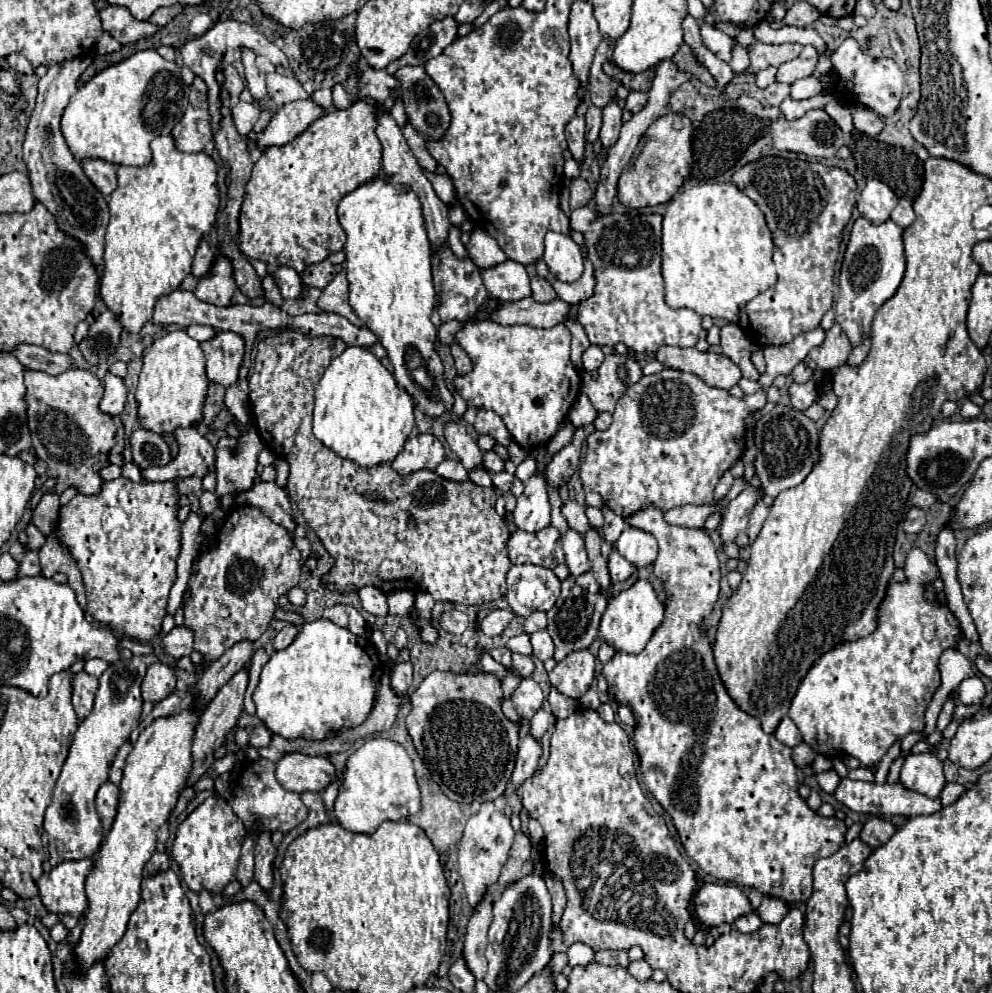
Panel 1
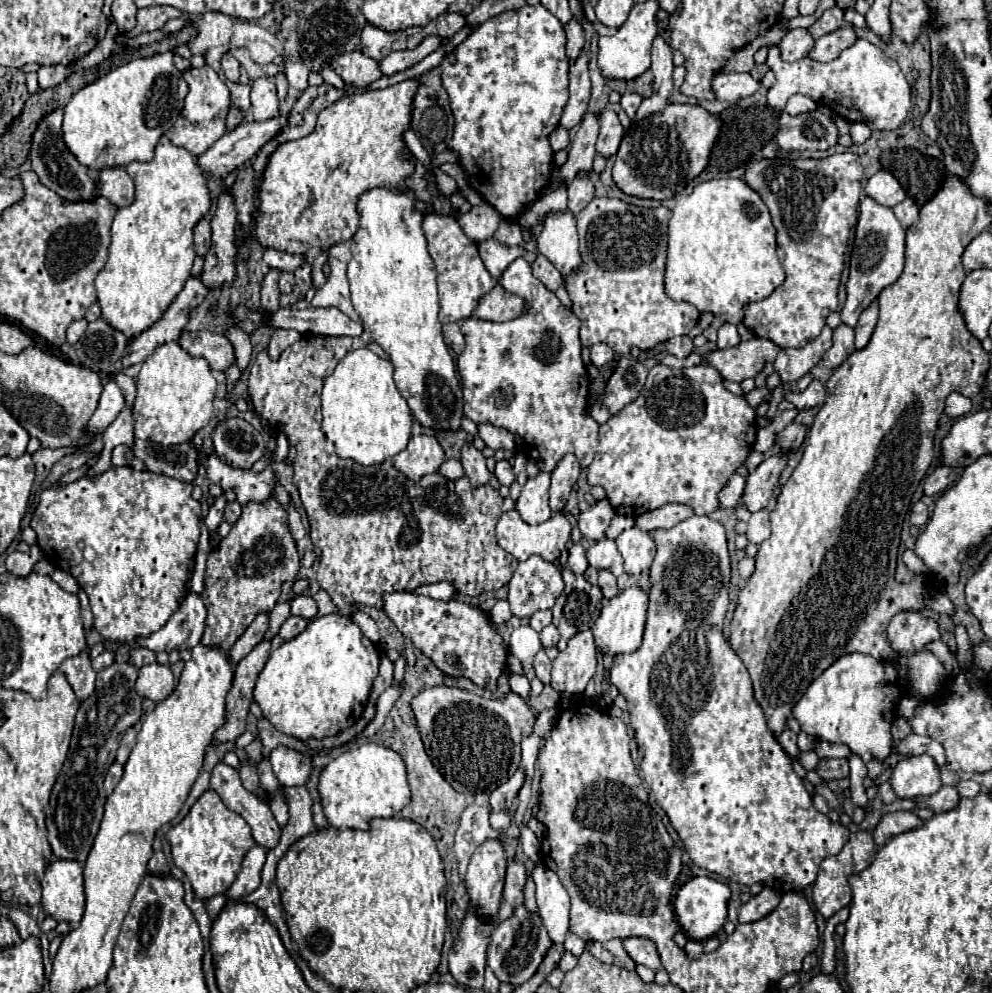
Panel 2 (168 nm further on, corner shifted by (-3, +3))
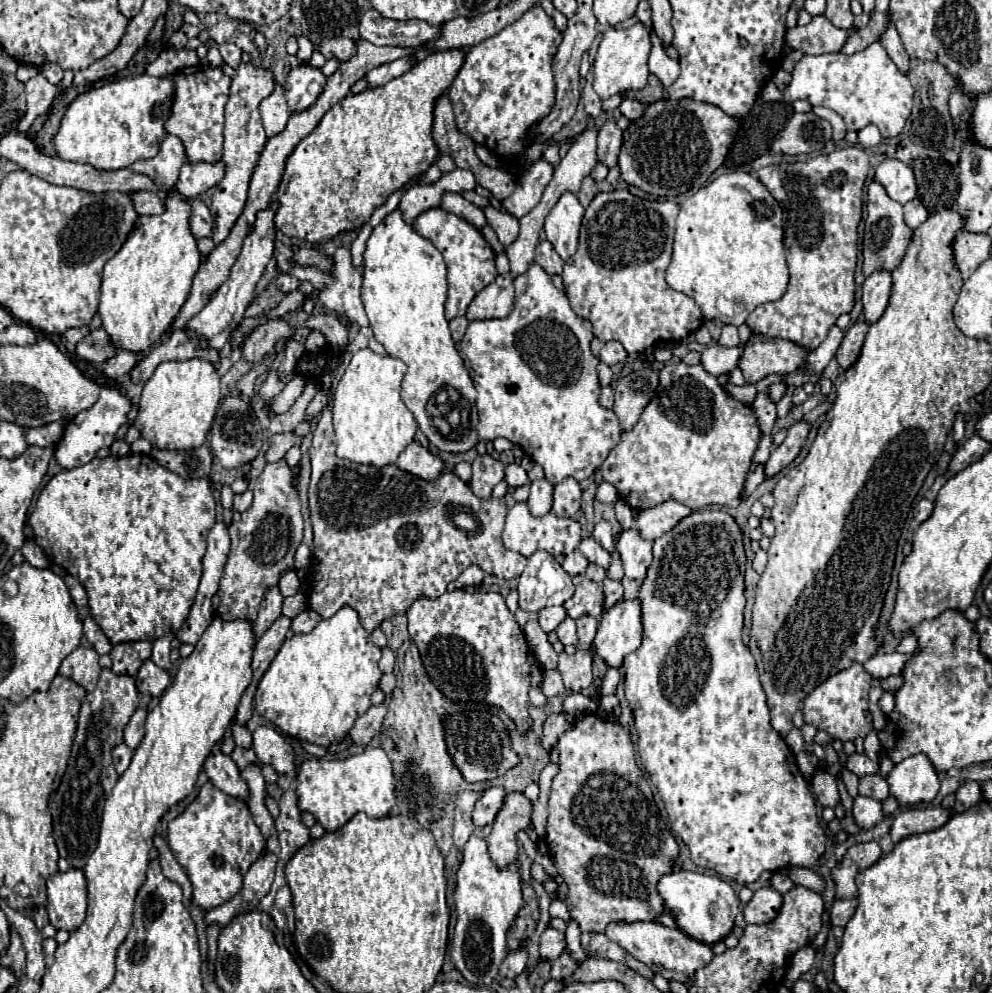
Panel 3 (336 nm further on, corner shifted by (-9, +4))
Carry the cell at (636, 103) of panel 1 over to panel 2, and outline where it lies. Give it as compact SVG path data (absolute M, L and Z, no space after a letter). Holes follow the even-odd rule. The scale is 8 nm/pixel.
M623 93L619 105L621 105L621 109L627 113L627 117L633 119L633 115L635 115L637 107L641 105L641 101L643 101L643 97L637 95L637 93Z

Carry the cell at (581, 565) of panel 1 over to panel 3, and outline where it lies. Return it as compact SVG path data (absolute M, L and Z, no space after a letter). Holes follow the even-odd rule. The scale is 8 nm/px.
M575 550L573 554L569 554L565 560L563 560L563 568L565 568L565 572L567 574L571 574L571 576L577 576L577 574L585 574L585 570L587 570L587 558L579 552L579 550Z

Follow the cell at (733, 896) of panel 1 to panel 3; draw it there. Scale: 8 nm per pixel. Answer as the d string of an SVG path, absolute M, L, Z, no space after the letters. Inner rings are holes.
M679 870L663 876L657 888L665 900L667 912L671 912L671 916L677 922L677 928L687 936L705 944L715 944L715 942L721 942L723 936L731 932L733 920L739 912L739 898L733 892L731 884L721 880L719 876Z

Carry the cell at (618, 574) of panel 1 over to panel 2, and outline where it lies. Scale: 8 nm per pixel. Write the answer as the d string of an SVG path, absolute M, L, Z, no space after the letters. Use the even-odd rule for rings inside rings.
M601 539L593 543L591 547L587 547L585 557L595 569L609 569L613 575L623 573L623 557L619 555L613 539Z

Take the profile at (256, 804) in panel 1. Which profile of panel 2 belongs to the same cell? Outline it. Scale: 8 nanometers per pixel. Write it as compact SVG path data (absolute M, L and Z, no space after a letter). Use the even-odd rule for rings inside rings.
M253 847L243 859L241 871L235 879L235 883L227 891L229 901L239 901L243 895L253 893L261 885L261 869L265 863L265 849L263 847Z

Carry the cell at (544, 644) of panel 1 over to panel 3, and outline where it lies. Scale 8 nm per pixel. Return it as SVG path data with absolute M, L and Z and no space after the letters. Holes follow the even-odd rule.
M565 618L559 628L555 630L557 636L559 636L559 642L561 644L575 644L577 642L577 634L575 634L575 620L573 618Z

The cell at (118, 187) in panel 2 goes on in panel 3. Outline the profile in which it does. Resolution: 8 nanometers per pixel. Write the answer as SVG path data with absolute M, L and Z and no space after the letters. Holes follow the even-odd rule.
M141 190L141 192L129 194L129 196L133 200L133 206L135 206L137 214L161 214L163 212L163 202L155 192Z

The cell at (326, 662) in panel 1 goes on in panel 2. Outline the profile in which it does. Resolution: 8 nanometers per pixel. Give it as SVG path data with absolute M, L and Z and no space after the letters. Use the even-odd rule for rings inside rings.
M337 613L315 617L309 621L307 629L301 635L285 641L279 649L271 651L265 669L259 673L259 679L255 683L253 701L261 707L269 723L285 735L293 735L303 741L333 737L351 727L361 717L369 699L373 679L377 675L379 659L381 653L377 651L377 645L361 633L351 617L341 617Z

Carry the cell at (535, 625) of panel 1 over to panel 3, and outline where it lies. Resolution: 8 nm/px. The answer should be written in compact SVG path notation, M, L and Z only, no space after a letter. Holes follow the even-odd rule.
M551 606L551 608L543 608L539 610L539 626L543 628L543 632L553 632L563 620L565 620L565 610L563 606Z

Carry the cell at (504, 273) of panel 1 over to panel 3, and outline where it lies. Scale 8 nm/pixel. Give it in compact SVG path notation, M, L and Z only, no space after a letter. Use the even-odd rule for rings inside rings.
M531 264L527 272L515 280L515 310L511 316L499 319L473 320L469 322L467 334L461 342L461 350L467 356L473 370L473 384L477 390L479 410L479 438L495 440L499 436L519 444L523 452L545 470L545 478L551 484L559 484L563 478L573 476L575 480L589 478L607 458L611 448L619 442L619 420L613 410L599 406L599 380L597 380L597 358L591 354L589 344L593 340L591 322L579 318L563 292L559 292L549 274ZM537 320L551 320L561 326L531 326Z

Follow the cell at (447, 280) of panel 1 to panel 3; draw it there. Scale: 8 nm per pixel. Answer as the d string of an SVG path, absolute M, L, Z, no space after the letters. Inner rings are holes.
M431 208L427 212L423 212L413 226L419 230L419 234L427 240L433 242L433 246L443 254L445 264L447 264L447 284L449 284L449 292L447 292L447 302L445 302L445 316L449 320L457 318L457 316L465 316L467 306L473 302L473 298L485 288L489 286L495 278L497 278L497 270L495 270L495 252L491 250L491 246L485 242L483 234L479 228L471 226L469 222L465 222L463 218L449 214L441 208Z

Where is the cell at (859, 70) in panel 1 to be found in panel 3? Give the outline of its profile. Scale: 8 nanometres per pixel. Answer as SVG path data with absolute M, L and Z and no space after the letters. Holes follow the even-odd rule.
M873 42L861 52L847 54L821 54L803 56L793 72L791 84L783 90L785 102L809 100L813 106L825 106L835 110L847 124L847 130L859 132L867 124L875 124L883 138L897 136L913 108L913 86L909 78L899 72L893 60L887 56L881 42Z

